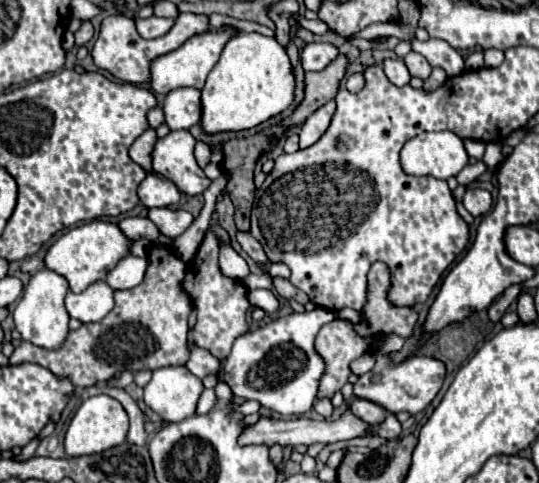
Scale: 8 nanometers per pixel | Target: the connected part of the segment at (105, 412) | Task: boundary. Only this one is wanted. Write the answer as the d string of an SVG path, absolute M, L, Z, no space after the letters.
M106 394L88 398L78 412L74 414L68 430L66 430L66 456L86 456L86 454L100 454L108 448L114 448L126 440L128 434L128 414L122 404Z

